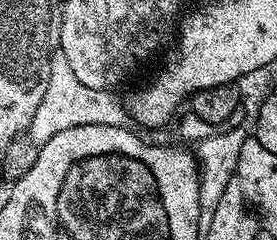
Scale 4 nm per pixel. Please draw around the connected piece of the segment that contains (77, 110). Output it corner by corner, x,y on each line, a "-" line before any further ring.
60,54
53,57
51,62
51,74
47,82
47,94
43,94
43,102
35,114
35,118
29,124
28,135
37,144
43,145
51,142
55,134
63,130
71,130
71,126
115,126
124,128
130,123
131,117
126,105
121,104
108,91
83,86
79,82
79,77
71,71
71,65
67,63
67,58

